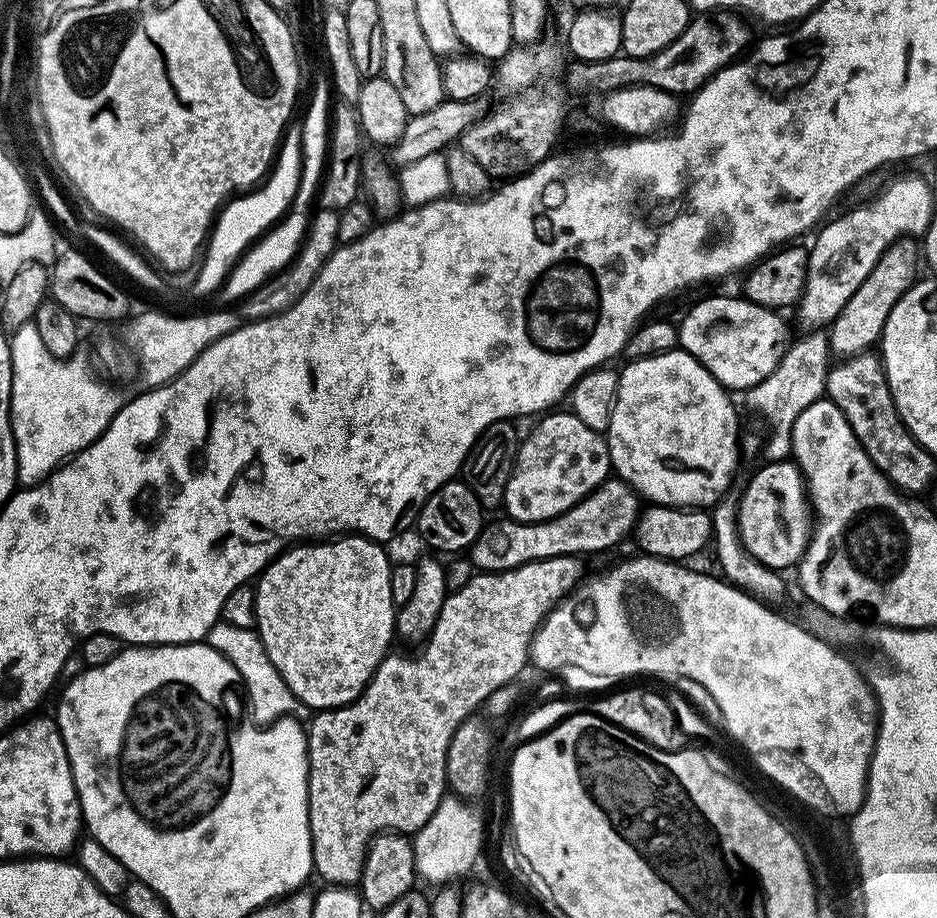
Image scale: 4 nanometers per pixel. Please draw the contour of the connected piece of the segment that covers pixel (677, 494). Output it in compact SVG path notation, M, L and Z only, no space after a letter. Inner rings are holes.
M683 350L647 356L646 358L627 361L625 367L619 371L618 390L616 391L615 404L611 410L611 418L608 423L606 439L608 441L608 453L610 454L613 473L626 481L641 497L652 504L665 504L671 508L703 508L711 509L729 491L732 479L736 476L736 463L742 460L742 427L740 420L736 417L736 408L732 405L733 397L729 389L723 388L720 383L698 362Z

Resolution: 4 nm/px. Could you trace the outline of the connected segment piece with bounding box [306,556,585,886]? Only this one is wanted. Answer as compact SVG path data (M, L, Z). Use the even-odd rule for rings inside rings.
M559 556L558 558L546 558L538 562L526 562L517 568L502 570L501 572L477 571L466 582L466 586L449 591L446 602L442 606L442 614L438 614L438 622L434 622L434 630L423 641L421 650L417 656L395 656L389 654L380 661L375 674L368 679L368 685L360 691L357 700L351 700L341 708L329 708L320 710L313 715L306 728L308 738L308 821L310 822L310 834L312 835L312 867L315 875L324 879L328 886L356 886L359 885L362 866L366 858L368 844L380 832L393 831L405 834L414 834L438 810L438 802L446 795L446 758L447 747L454 737L454 732L462 721L473 715L488 698L490 694L498 690L500 686L517 679L519 672L527 665L532 650L532 635L538 631L544 617L581 583L585 575L584 568L579 559L574 556Z

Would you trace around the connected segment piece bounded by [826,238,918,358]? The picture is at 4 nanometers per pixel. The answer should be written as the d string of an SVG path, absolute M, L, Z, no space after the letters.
M912 238L897 240L884 251L882 258L878 258L874 270L866 274L866 282L862 282L862 286L850 294L850 302L842 306L827 329L833 357L847 358L858 352L867 352L879 341L886 318L890 318L890 310L894 310L894 302L898 302L898 298L902 298L902 294L906 294L906 290L917 279L916 260L918 264L918 244Z

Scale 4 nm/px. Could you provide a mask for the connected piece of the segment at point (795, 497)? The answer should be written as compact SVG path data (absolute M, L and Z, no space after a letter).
M791 459L770 461L761 463L761 468L753 474L745 486L744 492L739 493L740 505L738 508L738 534L742 538L742 546L758 562L762 562L767 568L785 570L791 566L799 565L800 559L804 557L804 551L808 549L808 539L812 537L812 526L814 513L808 499L808 489L804 483L804 475L800 467Z

